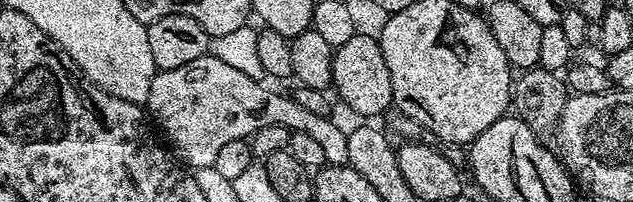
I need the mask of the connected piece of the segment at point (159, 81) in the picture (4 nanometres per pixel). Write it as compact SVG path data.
M207 54L205 56L201 56L200 58L196 58L193 62L188 62L185 66L178 66L174 70L160 70L157 71L154 75L154 78L152 80L152 86L150 86L147 89L147 103L146 103L147 111L153 116L155 116L162 132L161 135L163 136L163 139L165 138L168 140L167 145L169 146L169 149L171 150L171 153L185 166L194 170L197 170L199 168L209 168L213 167L213 164L216 160L217 152L220 151L221 147L225 146L229 142L234 142L238 140L247 139L250 137L253 137L254 133L256 133L258 130L263 129L264 126L268 125L283 125L285 128L289 129L293 132L302 132L304 134L308 134L310 138L315 139L317 143L321 147L323 147L324 156L326 160L326 164L328 166L332 165L340 165L342 167L348 166L348 140L346 133L347 131L344 128L340 128L336 123L332 122L333 119L331 117L322 116L320 114L315 114L312 112L312 110L305 109L304 106L302 106L300 103L296 102L294 98L291 95L276 92L276 91L270 91L261 81L256 81L252 78L248 78L246 74L243 74L240 72L240 70L233 69L232 66L225 65L223 61L216 58L212 54Z

